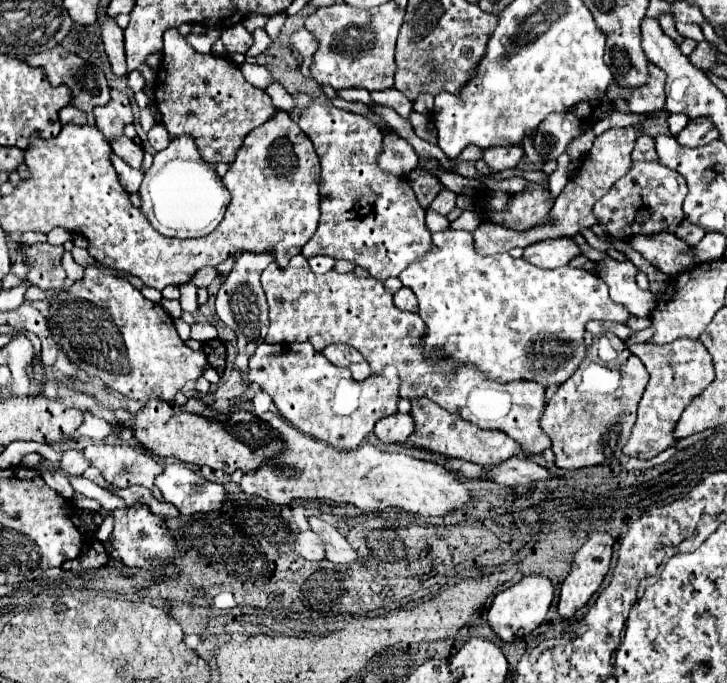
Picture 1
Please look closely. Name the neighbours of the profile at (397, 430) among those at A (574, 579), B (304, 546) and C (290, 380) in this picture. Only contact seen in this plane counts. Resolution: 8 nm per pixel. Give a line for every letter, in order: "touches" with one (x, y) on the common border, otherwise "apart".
A: apart
B: apart
C: touches (382, 419)

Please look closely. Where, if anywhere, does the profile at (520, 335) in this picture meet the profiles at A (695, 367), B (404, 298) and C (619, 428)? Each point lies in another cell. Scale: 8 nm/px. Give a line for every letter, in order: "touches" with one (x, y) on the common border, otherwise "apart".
A: touches (604, 320)
B: touches (415, 297)
C: touches (573, 372)

